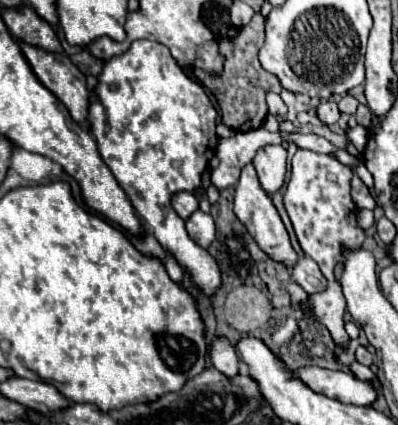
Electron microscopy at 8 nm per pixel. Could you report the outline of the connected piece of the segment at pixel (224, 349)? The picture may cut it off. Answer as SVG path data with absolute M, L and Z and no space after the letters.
M226 338L214 340L210 360L212 360L212 366L216 370L220 370L222 374L226 374L226 376L238 374L238 356L236 356L236 350L228 344Z

